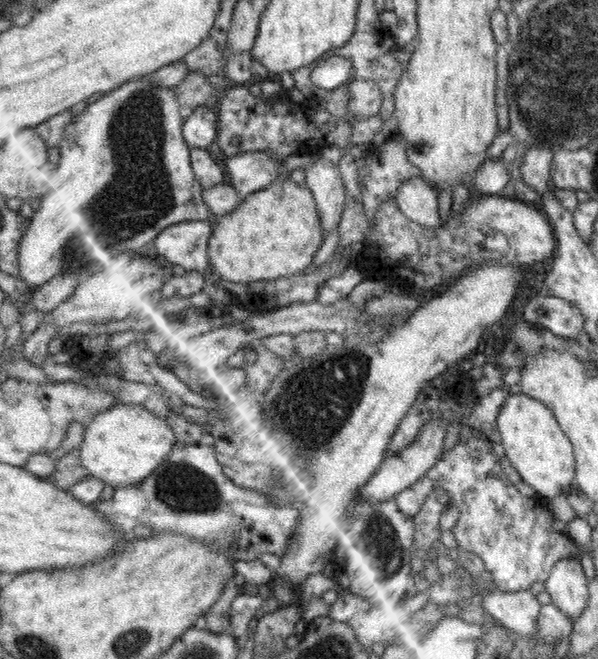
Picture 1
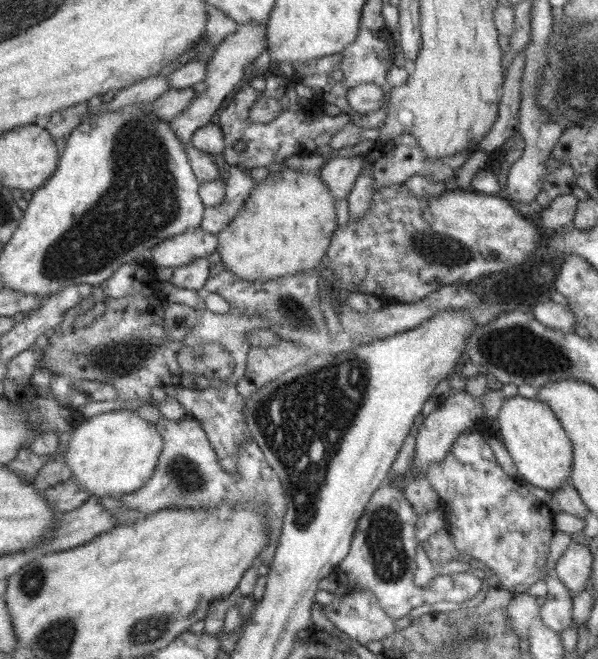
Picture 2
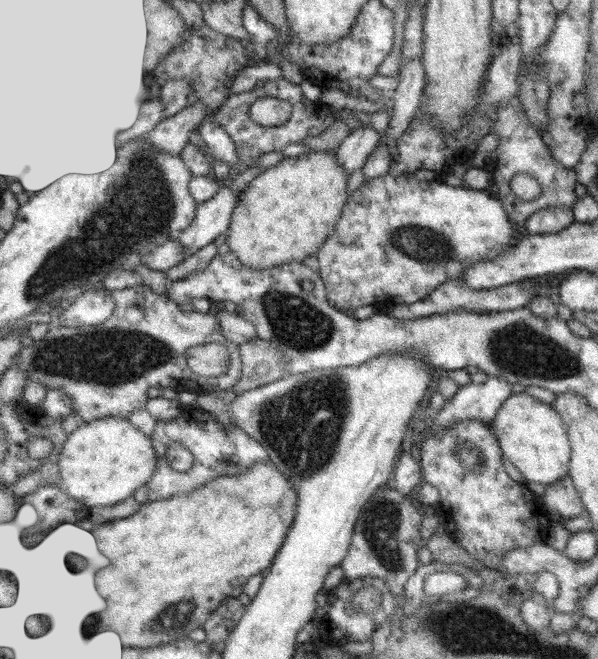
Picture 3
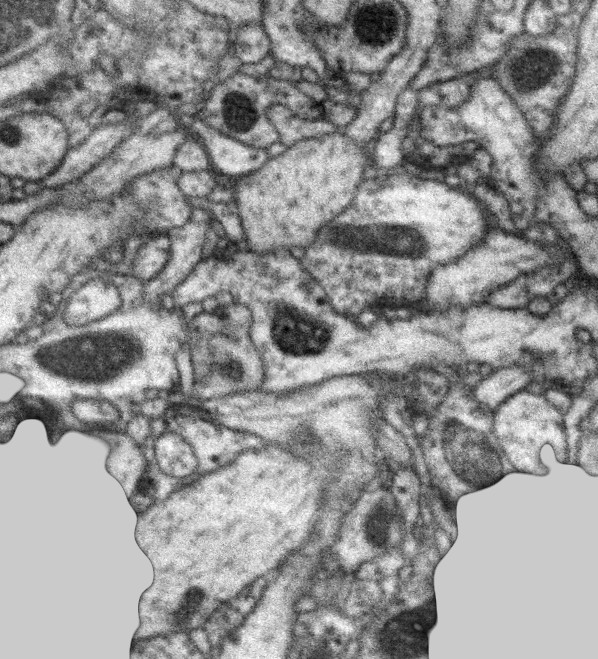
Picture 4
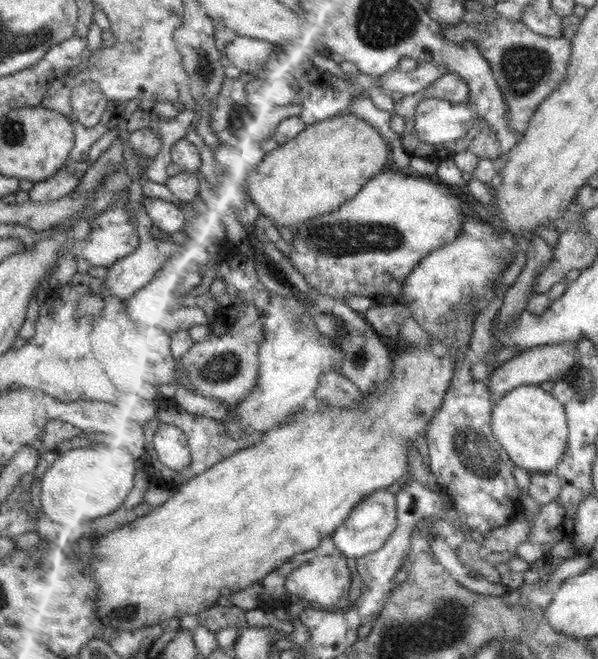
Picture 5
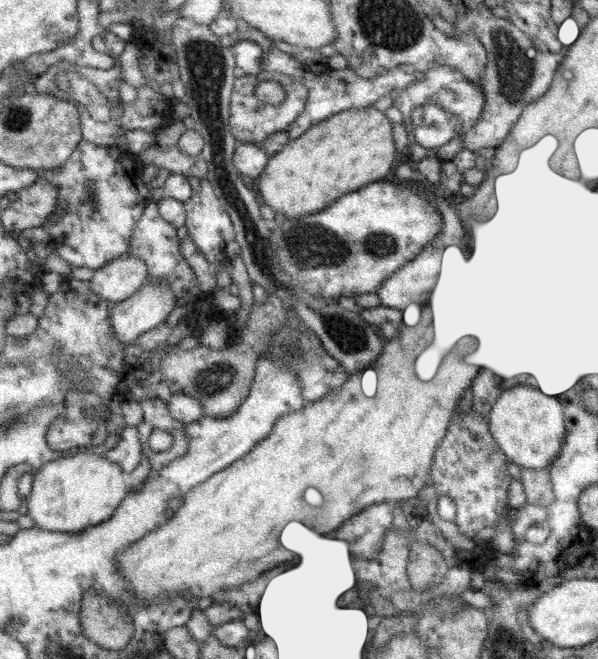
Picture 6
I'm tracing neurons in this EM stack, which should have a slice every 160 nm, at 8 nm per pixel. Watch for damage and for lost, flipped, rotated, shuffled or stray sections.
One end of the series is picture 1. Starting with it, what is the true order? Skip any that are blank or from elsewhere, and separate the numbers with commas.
1, 2, 3, 4, 5, 6

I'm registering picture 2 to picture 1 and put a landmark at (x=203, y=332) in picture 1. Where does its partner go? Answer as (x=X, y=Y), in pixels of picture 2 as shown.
(x=206, y=335)

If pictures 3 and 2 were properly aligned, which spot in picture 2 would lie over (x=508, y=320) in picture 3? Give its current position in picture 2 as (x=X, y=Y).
(x=508, y=320)

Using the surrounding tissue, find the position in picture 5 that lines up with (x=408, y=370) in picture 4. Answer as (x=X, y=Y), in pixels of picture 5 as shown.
(x=410, y=366)

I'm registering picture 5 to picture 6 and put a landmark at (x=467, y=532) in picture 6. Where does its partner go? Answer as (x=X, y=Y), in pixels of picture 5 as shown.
(x=469, y=528)

